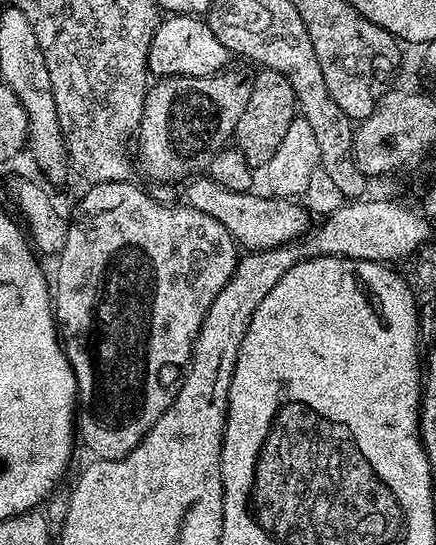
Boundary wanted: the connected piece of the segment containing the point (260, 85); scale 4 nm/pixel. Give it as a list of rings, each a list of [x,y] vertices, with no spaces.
[[[267,69],[257,70],[252,79],[250,101],[246,101],[246,109],[242,117],[238,117],[234,145],[246,157],[253,169],[263,168],[278,153],[278,145],[282,145],[282,137],[286,137],[286,129],[298,117],[296,94],[290,81],[282,73]]]

